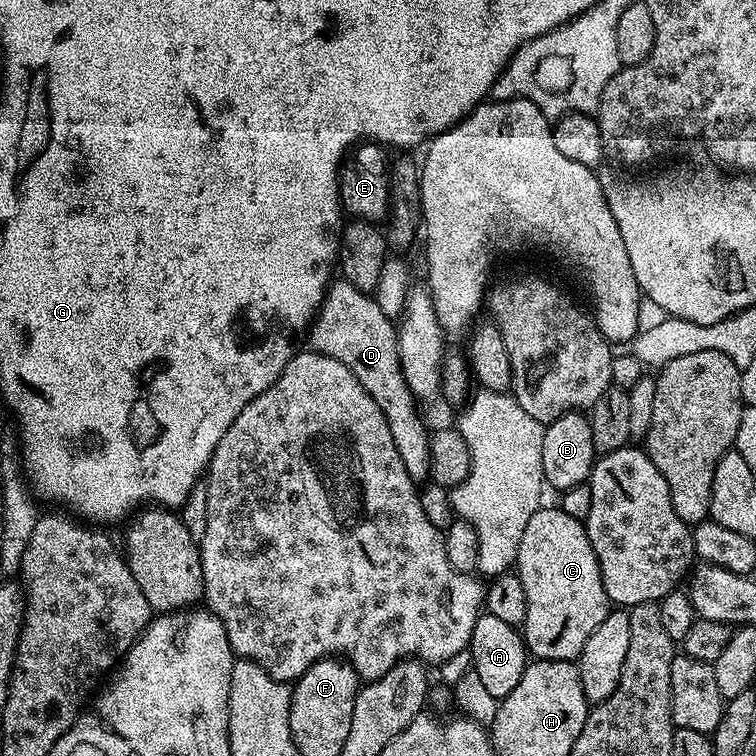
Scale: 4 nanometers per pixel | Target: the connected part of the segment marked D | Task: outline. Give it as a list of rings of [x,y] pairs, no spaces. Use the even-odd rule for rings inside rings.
[[[340,278],[329,284],[320,311],[310,325],[311,347],[323,356],[342,362],[342,366],[358,378],[362,390],[366,390],[382,410],[386,426],[390,426],[390,438],[394,438],[394,446],[398,446],[398,458],[402,458],[402,466],[406,466],[406,474],[414,481],[424,482],[432,475],[430,432],[420,421],[416,395],[406,386],[402,374],[397,331],[394,320],[379,309],[375,298]]]

